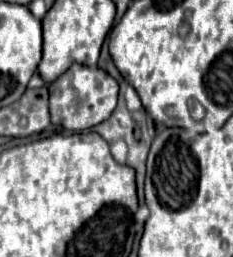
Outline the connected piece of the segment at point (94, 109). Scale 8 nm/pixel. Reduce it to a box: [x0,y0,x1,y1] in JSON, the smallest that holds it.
[47,63,119,131]

